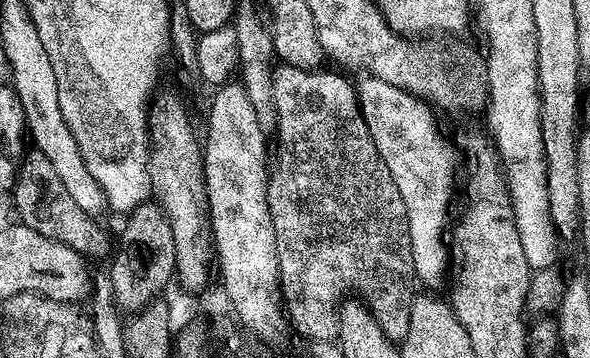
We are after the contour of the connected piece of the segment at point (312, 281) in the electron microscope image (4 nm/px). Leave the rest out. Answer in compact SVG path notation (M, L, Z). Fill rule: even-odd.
M280 63L275 69L271 96L273 109L275 108L275 128L279 133L273 136L273 167L269 172L267 181L267 201L273 218L275 231L275 253L279 263L279 286L282 292L291 292L291 288L299 288L299 292L327 292L331 284L340 284L356 288L367 309L377 318L381 330L392 341L402 341L403 335L409 330L409 318L413 305L411 305L411 284L413 285L413 269L411 266L411 243L409 242L409 222L405 214L405 202L401 202L401 194L389 174L389 166L377 154L377 146L369 134L369 126L359 109L359 93L354 83L350 84L343 76L335 72L323 72L309 68L294 68Z

